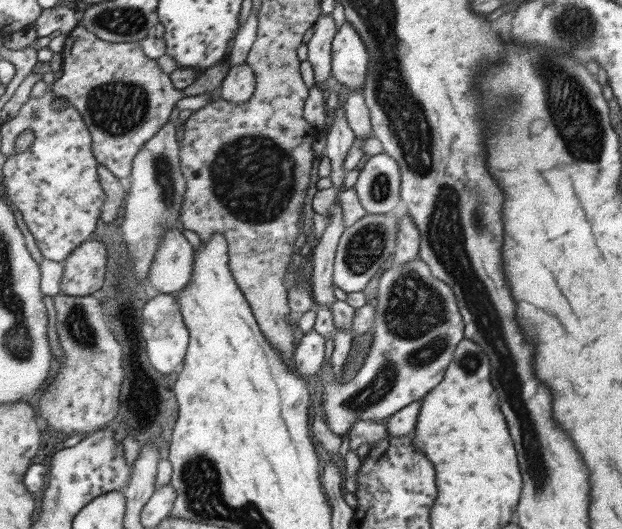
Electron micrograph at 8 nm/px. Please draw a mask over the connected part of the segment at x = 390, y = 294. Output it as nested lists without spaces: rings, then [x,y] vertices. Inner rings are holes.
[[[420,257],[409,263],[393,263],[379,278],[377,313],[373,325],[373,341],[359,373],[345,383],[338,383],[332,372],[331,360],[325,362],[317,375],[321,380],[320,408],[325,422],[335,436],[351,433],[357,420],[373,420],[394,417],[403,408],[417,400],[423,400],[439,385],[450,369],[459,342],[466,338],[466,323],[450,284],[437,279],[431,267]]]

